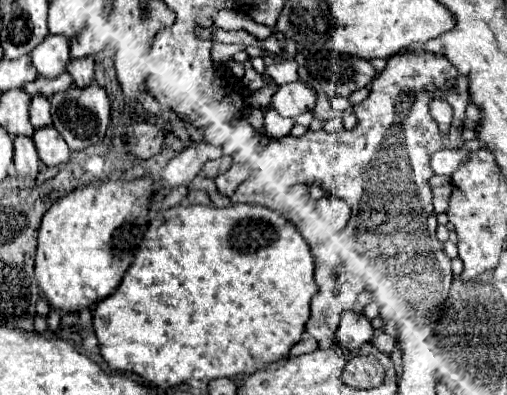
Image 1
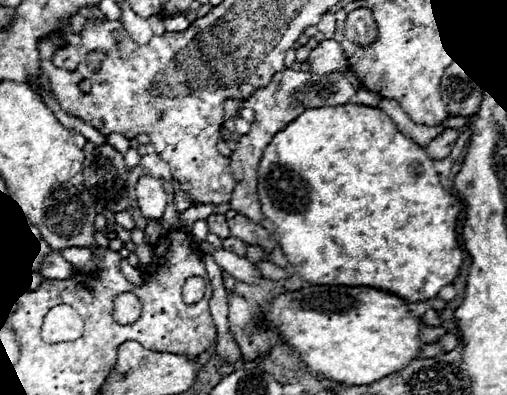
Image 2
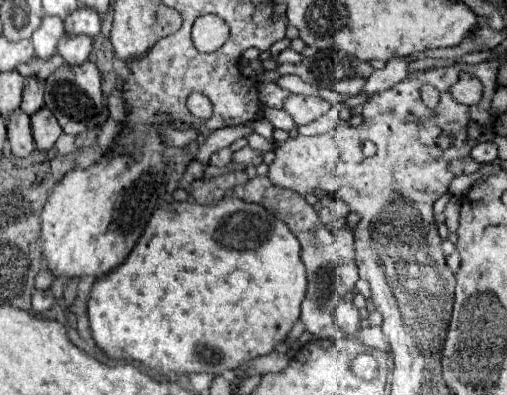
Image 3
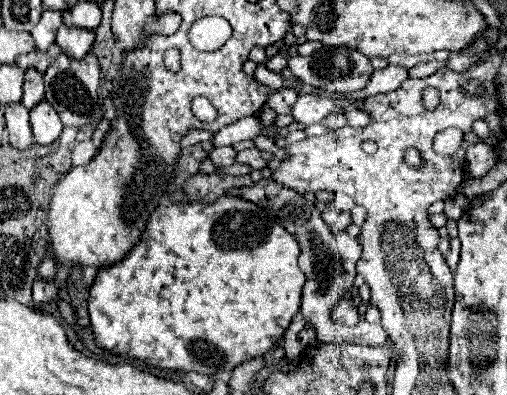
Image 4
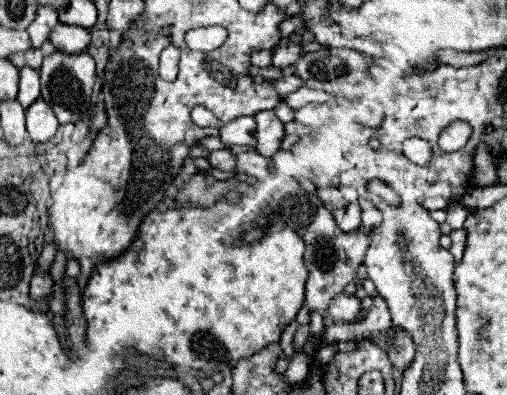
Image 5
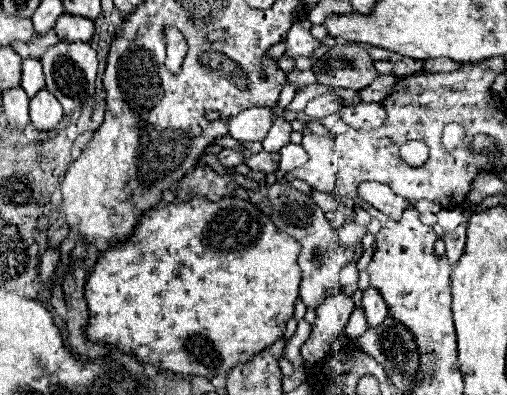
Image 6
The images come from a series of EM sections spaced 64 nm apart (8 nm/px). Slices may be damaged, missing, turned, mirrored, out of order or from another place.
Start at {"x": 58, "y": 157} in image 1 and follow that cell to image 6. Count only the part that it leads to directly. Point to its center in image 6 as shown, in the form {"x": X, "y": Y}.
{"x": 45, "y": 112}

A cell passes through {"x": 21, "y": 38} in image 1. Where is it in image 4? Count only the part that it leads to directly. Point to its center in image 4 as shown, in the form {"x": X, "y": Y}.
{"x": 22, "y": 3}

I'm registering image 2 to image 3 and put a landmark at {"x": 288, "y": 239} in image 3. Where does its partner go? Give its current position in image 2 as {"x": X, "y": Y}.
{"x": 276, "y": 148}

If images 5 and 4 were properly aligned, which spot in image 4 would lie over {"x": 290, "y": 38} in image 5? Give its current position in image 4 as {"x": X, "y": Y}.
{"x": 294, "y": 34}

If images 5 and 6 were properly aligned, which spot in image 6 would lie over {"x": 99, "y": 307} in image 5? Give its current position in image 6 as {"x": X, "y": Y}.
{"x": 103, "y": 303}

